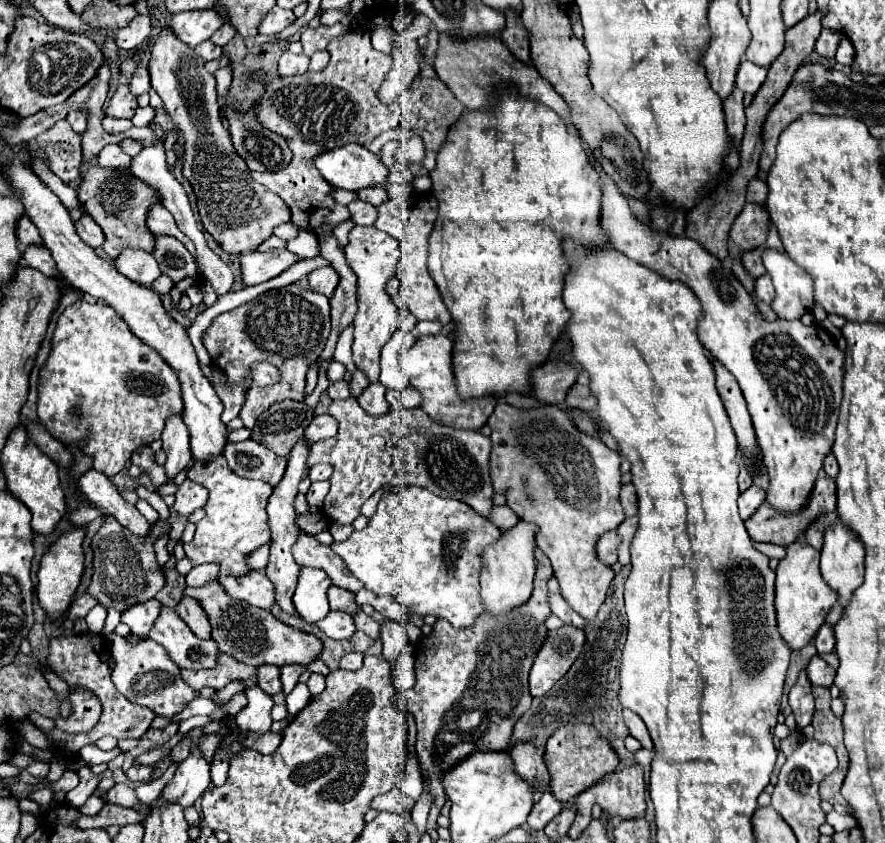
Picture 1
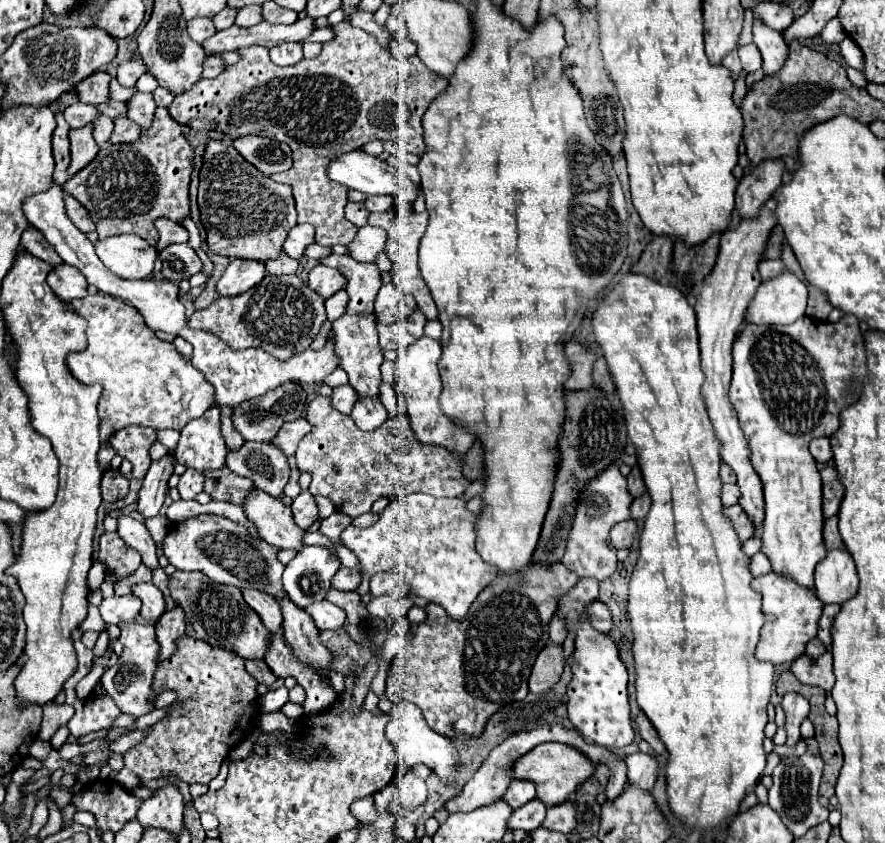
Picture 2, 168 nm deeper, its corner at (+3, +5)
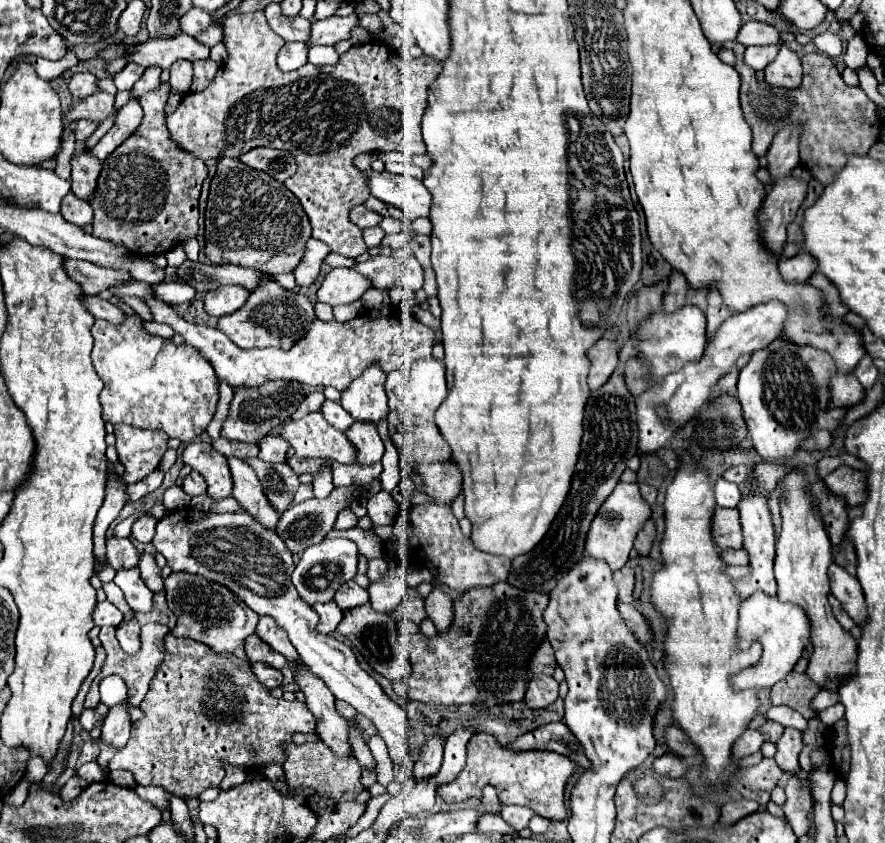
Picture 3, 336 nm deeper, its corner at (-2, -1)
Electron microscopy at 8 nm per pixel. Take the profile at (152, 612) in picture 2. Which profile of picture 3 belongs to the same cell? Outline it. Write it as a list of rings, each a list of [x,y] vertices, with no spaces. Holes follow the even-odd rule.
[[[138,568],[116,570],[114,582],[124,592],[126,602],[130,608],[134,608],[134,612],[150,612],[152,610],[152,596],[154,594],[142,582]]]

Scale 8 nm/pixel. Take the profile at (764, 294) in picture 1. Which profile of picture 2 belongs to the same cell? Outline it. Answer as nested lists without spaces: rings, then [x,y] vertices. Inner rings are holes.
[[[763,260],[763,262],[759,264],[759,274],[761,274],[763,282],[767,282],[767,280],[775,278],[783,268],[785,268],[785,266],[783,266],[781,260]]]

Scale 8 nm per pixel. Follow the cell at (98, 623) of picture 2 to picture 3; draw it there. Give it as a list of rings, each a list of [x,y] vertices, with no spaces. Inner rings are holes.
[[[144,624],[140,628],[140,640],[142,640],[142,648],[136,652],[136,654],[126,654],[122,652],[116,636],[114,636],[114,628],[112,626],[102,626],[100,628],[100,640],[102,640],[102,646],[106,648],[106,662],[104,662],[104,668],[102,668],[102,674],[97,676],[91,684],[89,692],[85,698],[84,708],[93,709],[100,703],[99,696],[99,684],[103,678],[110,676],[110,674],[118,674],[124,682],[126,682],[126,688],[128,688],[128,706],[140,706],[142,698],[146,696],[148,692],[148,686],[150,686],[150,680],[154,678],[154,672],[156,672],[156,666],[162,662],[162,638],[170,632],[168,626],[162,626],[162,624]]]

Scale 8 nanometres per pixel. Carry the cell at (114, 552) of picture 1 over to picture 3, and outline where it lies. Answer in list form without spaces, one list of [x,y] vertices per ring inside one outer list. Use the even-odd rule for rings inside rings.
[[[110,538],[106,540],[106,558],[112,568],[134,568],[138,566],[138,550],[130,538]]]

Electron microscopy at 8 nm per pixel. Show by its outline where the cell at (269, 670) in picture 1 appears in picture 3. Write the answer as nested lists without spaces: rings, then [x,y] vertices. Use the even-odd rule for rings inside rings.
[[[256,662],[252,666],[252,672],[258,676],[258,680],[266,686],[266,688],[276,688],[282,684],[282,672],[274,670],[272,666],[264,664],[264,662]]]

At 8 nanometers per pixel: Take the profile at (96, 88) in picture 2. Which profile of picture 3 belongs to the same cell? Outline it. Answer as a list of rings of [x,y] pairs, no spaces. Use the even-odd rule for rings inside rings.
[[[78,72],[68,80],[68,90],[74,98],[86,98],[88,94],[96,92],[96,76],[88,74],[88,72]]]

